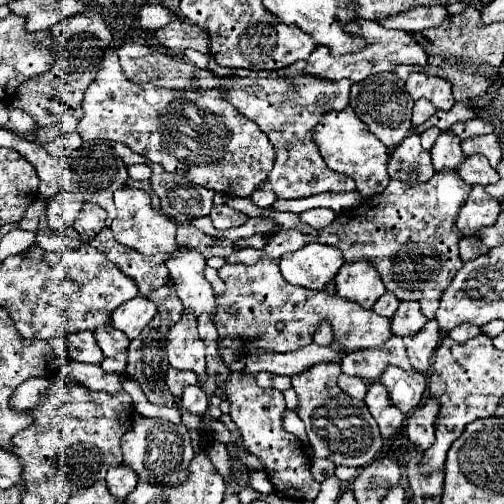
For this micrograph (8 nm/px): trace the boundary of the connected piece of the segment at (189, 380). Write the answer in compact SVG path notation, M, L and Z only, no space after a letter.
M173 367L167 369L167 387L175 397L181 397L187 385L197 385L197 373L193 371L175 371Z

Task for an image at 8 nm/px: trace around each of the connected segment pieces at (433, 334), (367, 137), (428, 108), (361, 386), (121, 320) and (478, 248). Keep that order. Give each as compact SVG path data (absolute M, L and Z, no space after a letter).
M433 319L423 327L423 331L419 331L419 335L403 339L407 353L409 353L409 361L417 371L427 373L427 369L431 365L431 355L433 355L435 347L439 345L439 339L441 339L439 325Z
M345 107L343 111L327 113L327 117L323 117L317 123L317 127L313 129L313 139L319 145L319 151L325 159L325 163L329 165L329 169L351 177L357 183L357 191L363 197L377 195L379 191L383 191L387 187L387 183L389 183L389 175L387 175L389 151L387 151L387 147L383 147L383 143L379 143L379 139L375 139L375 135L371 135L367 131L367 127L363 127L361 119L349 107Z
M419 99L419 101L415 101L415 107L413 107L413 117L411 117L411 121L413 121L413 127L417 127L417 125L421 125L421 123L425 123L433 113L435 113L437 109L433 107L433 103L431 101L427 101L427 99Z
M343 373L339 375L339 387L355 399L363 399L365 393L367 393L367 383L363 379L349 377L349 375L343 375Z
M137 295L113 311L111 325L125 331L129 339L135 339L143 331L143 327L155 317L155 313L155 305L149 299Z
M461 239L459 241L459 257L463 263L477 259L479 255L487 253L487 247L477 239Z

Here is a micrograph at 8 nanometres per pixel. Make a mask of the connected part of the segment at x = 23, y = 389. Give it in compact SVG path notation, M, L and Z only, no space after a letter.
M31 377L27 381L23 381L15 393L13 393L13 399L11 399L11 407L15 409L33 409L41 403L41 399L45 397L47 389L51 387L49 385L51 381L47 377Z

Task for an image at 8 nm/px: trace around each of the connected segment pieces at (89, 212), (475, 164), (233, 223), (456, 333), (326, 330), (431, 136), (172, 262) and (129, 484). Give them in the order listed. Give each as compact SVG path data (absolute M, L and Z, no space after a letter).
M85 203L83 209L79 211L79 217L75 219L75 229L79 231L79 235L83 237L95 237L103 227L105 227L105 219L107 219L107 211L93 205L93 203Z
M471 155L457 169L459 177L469 185L489 185L497 183L497 171L483 159L483 155Z
M215 205L209 213L211 221L213 221L213 227L219 229L219 231L225 231L225 229L231 229L231 227L239 227L243 225L249 217L243 215L241 211L237 209L231 209L227 205Z
M461 325L461 327L455 327L451 333L449 333L449 337L451 339L455 339L455 341L459 341L459 343L463 343L463 341L467 341L467 339L471 339L471 337L475 337L475 335L479 335L481 333L481 327L477 327L477 325Z
M327 321L321 323L321 327L319 327L317 333L313 335L313 341L315 341L315 343L321 343L321 341L331 343L331 341L333 341L333 327L331 327Z
M431 127L431 129L427 129L427 131L423 131L421 133L421 145L423 145L423 149L431 149L433 147L433 143L437 141L437 137L441 135L441 129L439 127Z
M177 251L173 257L169 257L167 261L167 269L171 273L171 279L177 287L177 295L185 307L185 311L193 313L195 317L199 317L203 311L213 319L215 311L217 311L217 301L215 301L215 295L213 295L213 289L211 289L211 283L205 279L203 271L205 271L207 263L205 263L205 257L199 255L199 253L193 253L193 251Z
M113 467L111 471L107 471L107 487L109 487L109 493L117 499L125 499L135 487L137 487L137 475L129 469L129 467Z

